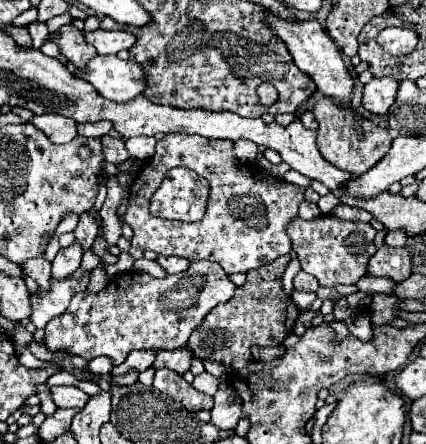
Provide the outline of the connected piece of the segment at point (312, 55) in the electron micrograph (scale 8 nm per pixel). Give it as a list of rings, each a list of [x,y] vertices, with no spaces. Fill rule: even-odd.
[[[267,17],[271,29],[285,41],[295,65],[305,71],[313,83],[317,85],[317,91],[321,91],[325,97],[337,101],[337,103],[347,103],[353,99],[353,75],[351,71],[345,67],[345,61],[337,49],[337,45],[331,41],[331,37],[323,31],[323,27],[319,25],[317,19],[311,21],[299,21],[299,23],[289,23],[281,17]]]

